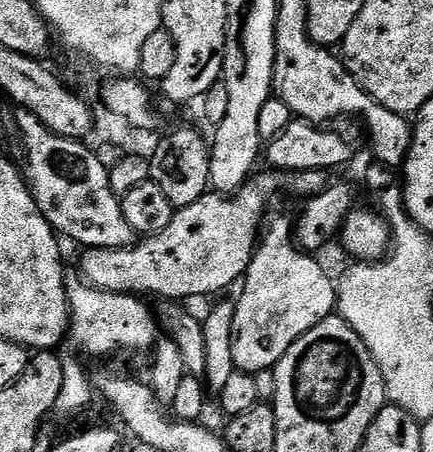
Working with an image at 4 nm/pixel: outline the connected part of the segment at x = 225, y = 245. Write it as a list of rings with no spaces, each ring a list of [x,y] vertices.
[[[262,176],[258,181],[247,182],[233,195],[207,191],[205,196],[192,202],[192,206],[177,209],[172,222],[168,222],[168,227],[160,230],[160,234],[139,239],[128,248],[85,249],[81,253],[81,275],[93,288],[105,292],[124,292],[139,298],[162,296],[158,298],[166,302],[190,302],[193,296],[217,297],[222,294],[217,292],[232,287],[234,283],[237,285],[246,275],[267,215],[266,203],[278,188],[279,177],[274,176]]]

